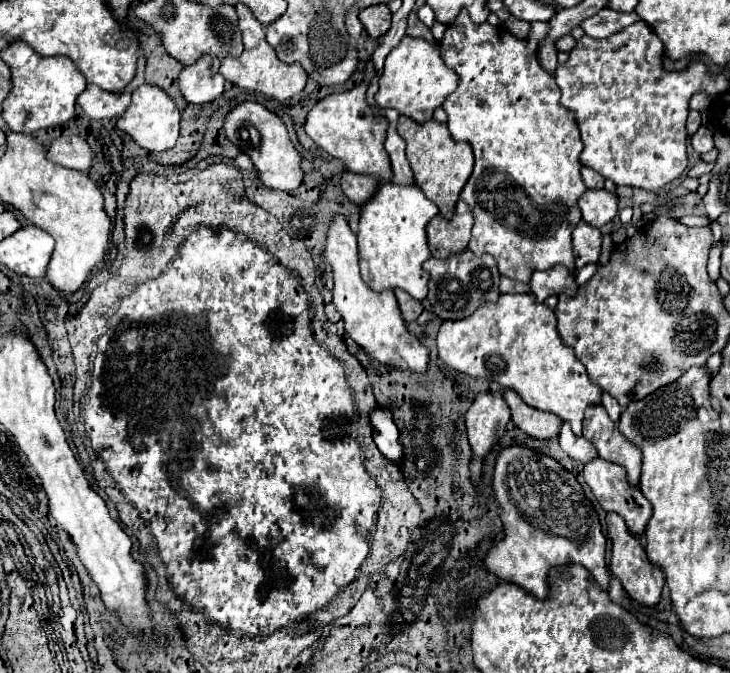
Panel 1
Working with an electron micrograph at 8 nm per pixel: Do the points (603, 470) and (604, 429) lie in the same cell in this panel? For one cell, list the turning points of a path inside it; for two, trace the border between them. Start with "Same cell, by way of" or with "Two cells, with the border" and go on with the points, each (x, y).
Two cells, with the border (598, 456), (601, 459), (605, 459), (605, 461), (609, 461), (609, 463), (621, 466), (623, 469), (625, 469), (628, 484), (631, 487), (638, 488)

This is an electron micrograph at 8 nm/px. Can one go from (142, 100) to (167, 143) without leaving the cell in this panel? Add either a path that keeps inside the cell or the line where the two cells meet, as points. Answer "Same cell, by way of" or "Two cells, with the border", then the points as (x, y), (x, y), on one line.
Same cell, by way of (151, 116)

